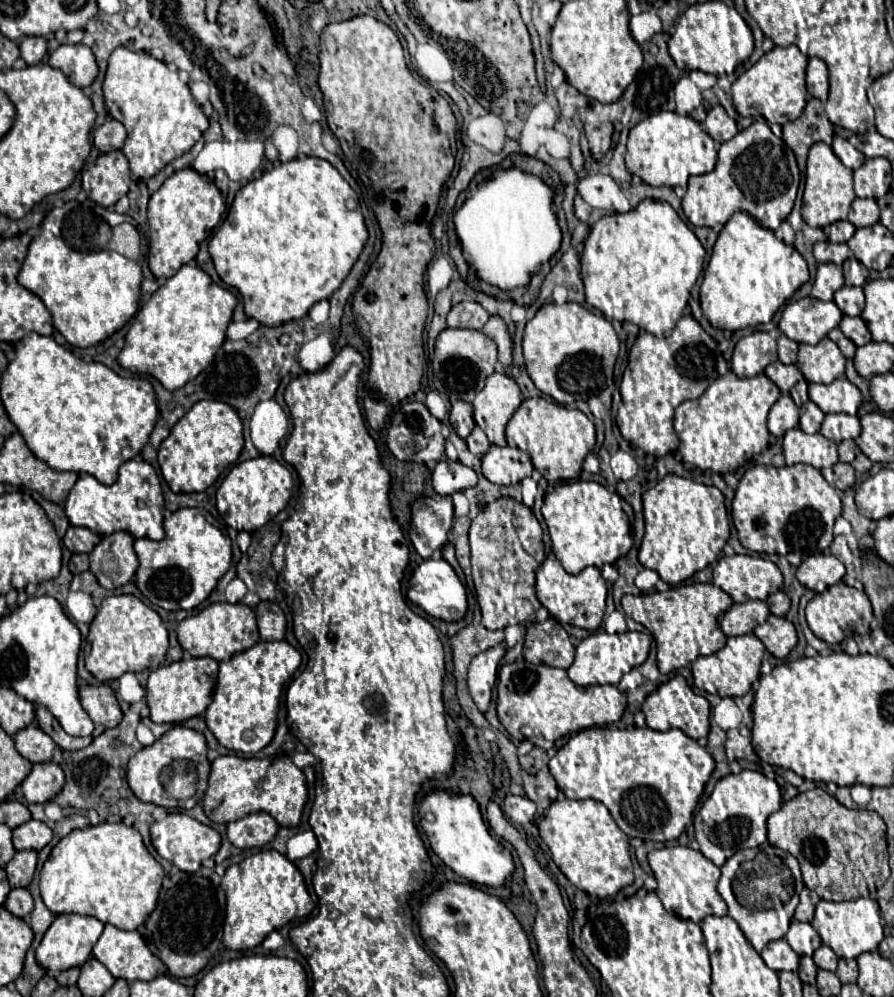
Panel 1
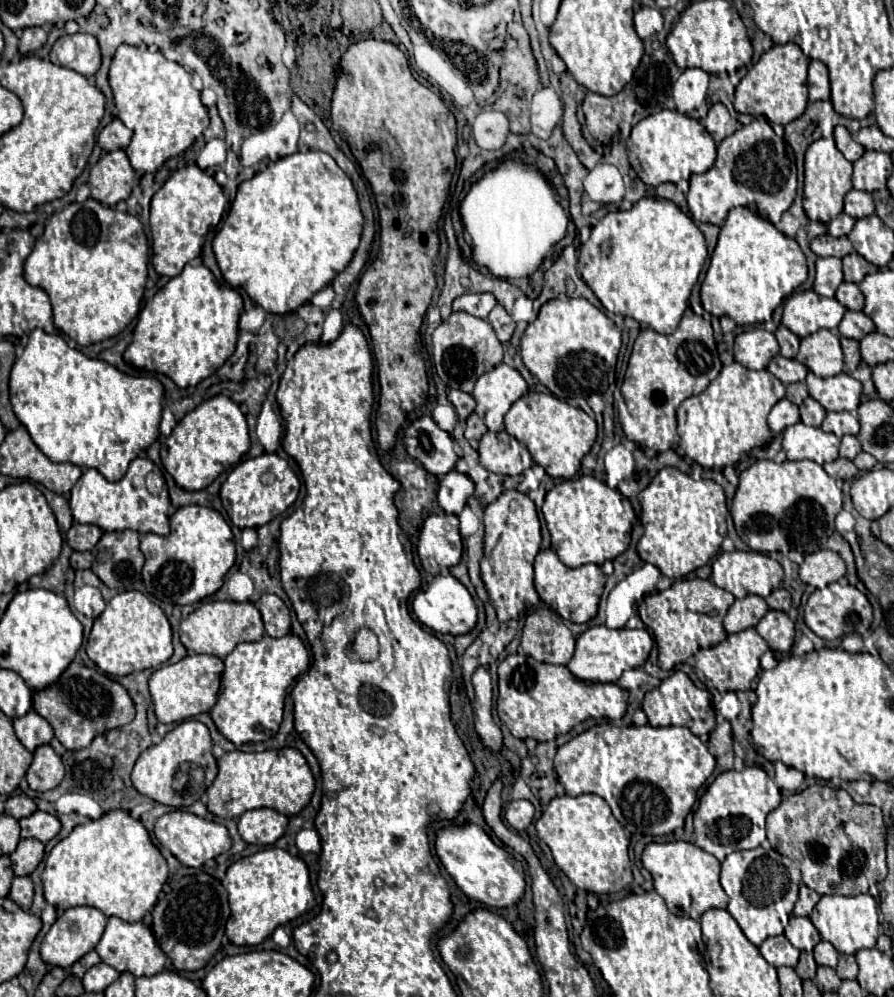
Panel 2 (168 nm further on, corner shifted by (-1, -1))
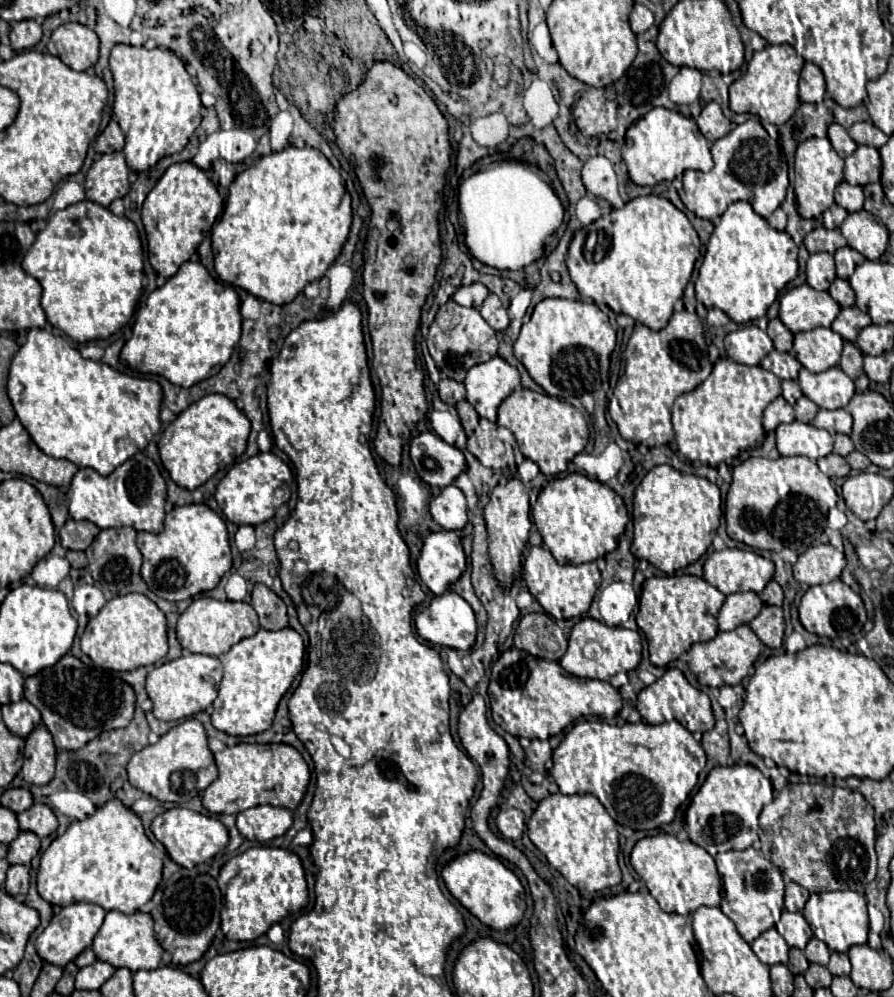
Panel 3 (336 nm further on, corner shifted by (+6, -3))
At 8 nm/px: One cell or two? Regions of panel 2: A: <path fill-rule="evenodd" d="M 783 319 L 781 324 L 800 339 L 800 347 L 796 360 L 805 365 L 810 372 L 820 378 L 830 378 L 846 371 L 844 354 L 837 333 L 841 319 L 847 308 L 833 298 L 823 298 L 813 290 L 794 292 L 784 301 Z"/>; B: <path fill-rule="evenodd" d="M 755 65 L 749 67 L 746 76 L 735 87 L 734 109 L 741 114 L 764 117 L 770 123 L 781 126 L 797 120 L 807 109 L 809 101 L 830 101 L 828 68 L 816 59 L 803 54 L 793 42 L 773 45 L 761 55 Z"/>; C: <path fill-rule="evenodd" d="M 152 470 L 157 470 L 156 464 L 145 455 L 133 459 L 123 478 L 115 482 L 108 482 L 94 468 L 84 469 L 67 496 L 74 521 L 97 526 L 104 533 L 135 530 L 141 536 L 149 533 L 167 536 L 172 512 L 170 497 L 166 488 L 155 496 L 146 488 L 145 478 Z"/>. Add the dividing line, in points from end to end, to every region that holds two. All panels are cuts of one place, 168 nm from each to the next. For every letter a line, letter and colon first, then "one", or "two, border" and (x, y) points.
A: two, border (835, 331), (821, 328), (800, 339)
B: two, border (810, 59), (807, 67), (807, 97), (810, 100)
C: one

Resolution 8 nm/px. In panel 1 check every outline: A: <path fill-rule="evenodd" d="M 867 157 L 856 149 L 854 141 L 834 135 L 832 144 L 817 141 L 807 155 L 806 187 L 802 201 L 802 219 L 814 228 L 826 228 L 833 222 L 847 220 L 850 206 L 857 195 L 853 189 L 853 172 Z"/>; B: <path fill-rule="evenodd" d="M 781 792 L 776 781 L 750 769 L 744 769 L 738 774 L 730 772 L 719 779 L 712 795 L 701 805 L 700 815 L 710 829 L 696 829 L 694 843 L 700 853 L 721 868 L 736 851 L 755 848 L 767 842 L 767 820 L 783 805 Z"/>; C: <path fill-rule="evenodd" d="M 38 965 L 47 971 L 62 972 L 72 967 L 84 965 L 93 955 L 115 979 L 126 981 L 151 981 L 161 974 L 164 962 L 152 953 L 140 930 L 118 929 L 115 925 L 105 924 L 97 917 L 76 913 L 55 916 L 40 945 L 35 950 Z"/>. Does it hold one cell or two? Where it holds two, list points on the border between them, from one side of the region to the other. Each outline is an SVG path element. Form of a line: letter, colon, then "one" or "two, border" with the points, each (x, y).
A: two, border (831, 144), (831, 149), (835, 155), (852, 172)
B: one
C: two, border (105, 924), (92, 947), (92, 954)

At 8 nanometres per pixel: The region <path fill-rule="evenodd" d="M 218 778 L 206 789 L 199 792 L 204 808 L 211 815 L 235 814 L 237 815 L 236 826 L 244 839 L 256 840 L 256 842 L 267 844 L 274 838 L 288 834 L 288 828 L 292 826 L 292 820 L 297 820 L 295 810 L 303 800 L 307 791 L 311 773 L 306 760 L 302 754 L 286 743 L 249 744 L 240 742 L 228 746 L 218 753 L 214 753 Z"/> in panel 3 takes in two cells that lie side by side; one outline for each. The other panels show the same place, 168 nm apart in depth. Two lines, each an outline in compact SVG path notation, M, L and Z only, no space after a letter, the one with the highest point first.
M240 742L214 753L218 778L199 792L211 815L239 814L253 806L269 804L295 812L307 791L311 773L302 754L286 743L249 744Z
M269 804L253 806L237 814L236 826L244 839L267 844L274 838L288 834L295 812Z

